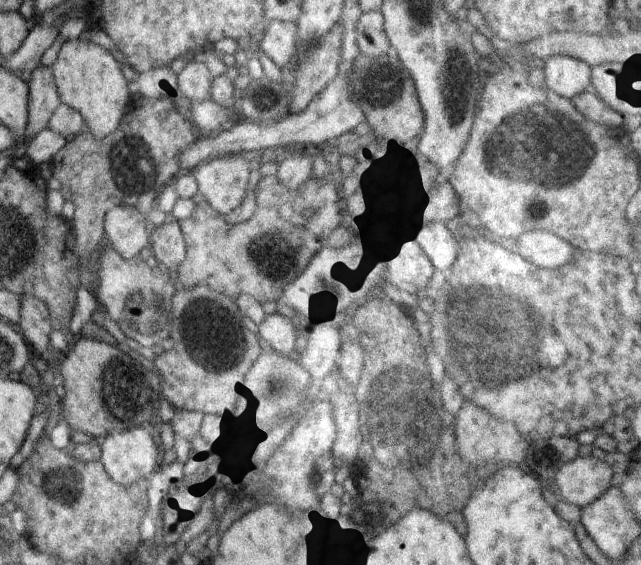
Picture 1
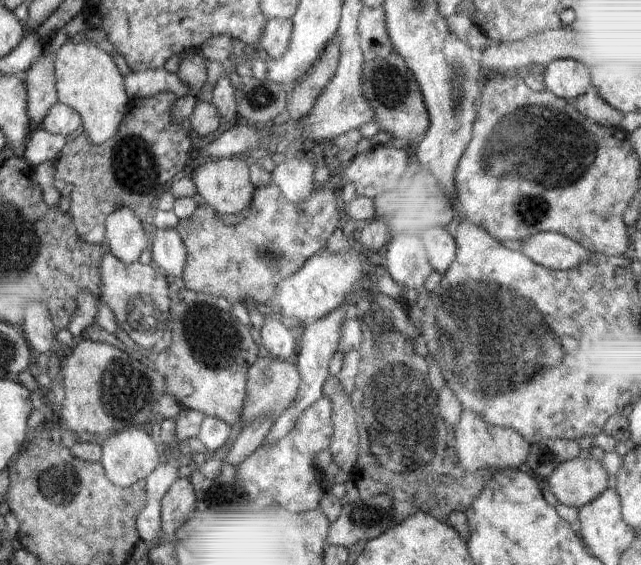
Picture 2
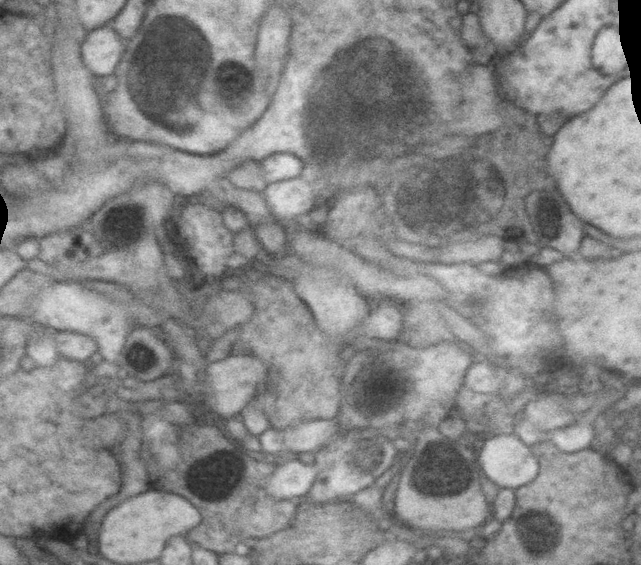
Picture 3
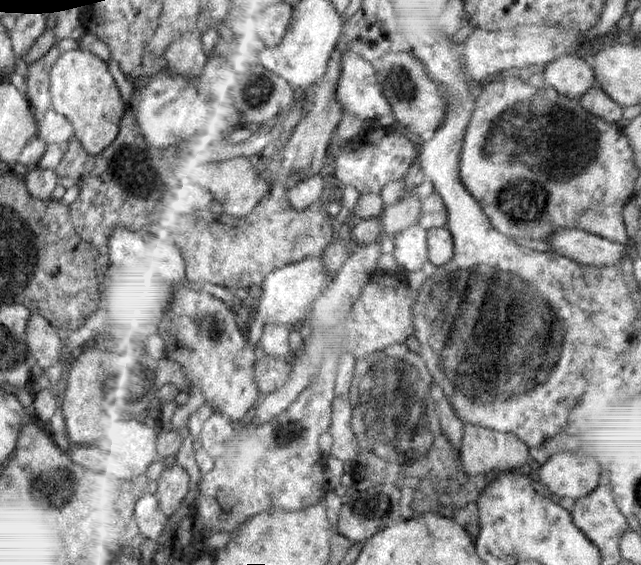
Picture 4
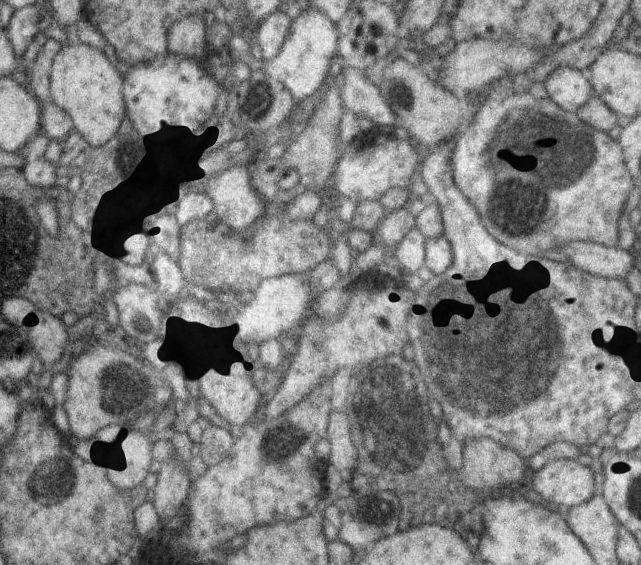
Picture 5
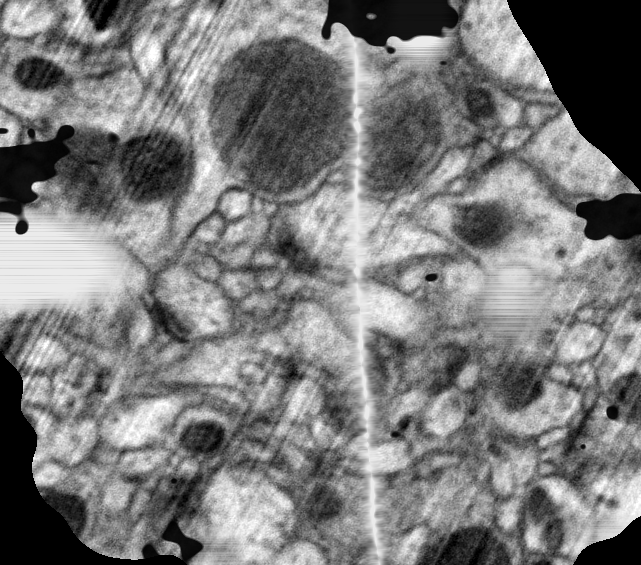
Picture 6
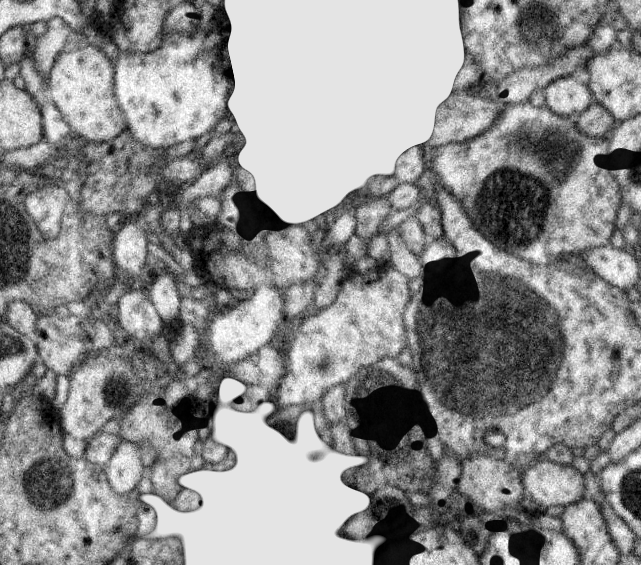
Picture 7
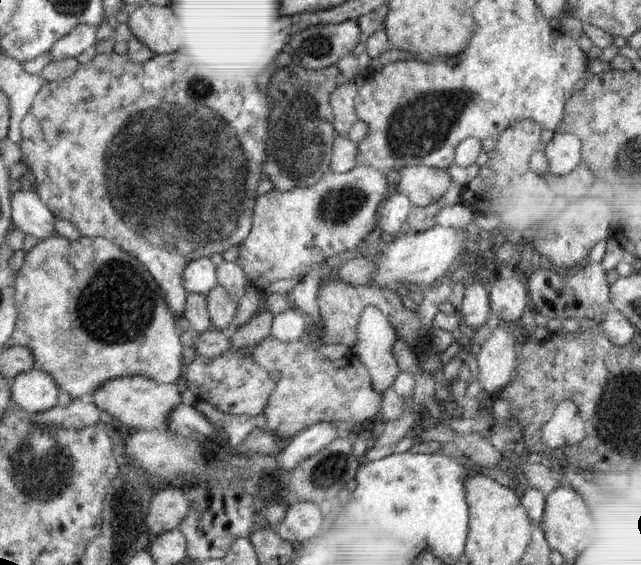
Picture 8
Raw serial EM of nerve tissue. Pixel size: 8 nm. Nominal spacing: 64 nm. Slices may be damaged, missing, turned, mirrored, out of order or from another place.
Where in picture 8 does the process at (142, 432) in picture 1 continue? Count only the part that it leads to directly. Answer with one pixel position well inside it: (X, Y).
(563, 152)

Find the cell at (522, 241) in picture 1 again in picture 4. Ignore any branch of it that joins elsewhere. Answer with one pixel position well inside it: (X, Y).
(587, 250)

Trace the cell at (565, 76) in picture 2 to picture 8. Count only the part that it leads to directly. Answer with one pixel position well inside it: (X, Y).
(33, 391)

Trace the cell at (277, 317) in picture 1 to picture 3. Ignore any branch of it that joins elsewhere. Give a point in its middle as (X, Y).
(386, 323)

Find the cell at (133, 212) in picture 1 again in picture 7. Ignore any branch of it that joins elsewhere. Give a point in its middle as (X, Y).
(129, 243)

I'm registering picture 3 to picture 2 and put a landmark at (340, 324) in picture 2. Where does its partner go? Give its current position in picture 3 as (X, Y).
(361, 260)

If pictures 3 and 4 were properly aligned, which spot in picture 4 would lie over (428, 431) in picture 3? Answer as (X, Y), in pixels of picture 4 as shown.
(166, 371)

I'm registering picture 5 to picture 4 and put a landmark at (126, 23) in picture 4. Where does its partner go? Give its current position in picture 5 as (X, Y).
(128, 16)

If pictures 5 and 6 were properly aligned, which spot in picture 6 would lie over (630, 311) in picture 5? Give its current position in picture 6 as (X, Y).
(178, 12)

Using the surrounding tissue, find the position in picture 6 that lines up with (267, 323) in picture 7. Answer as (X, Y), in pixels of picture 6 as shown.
(382, 300)

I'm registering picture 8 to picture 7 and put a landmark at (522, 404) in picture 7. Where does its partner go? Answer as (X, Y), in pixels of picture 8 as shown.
(160, 110)

